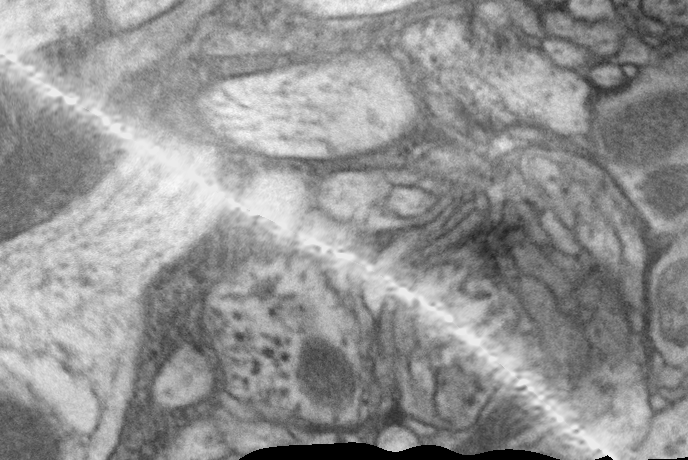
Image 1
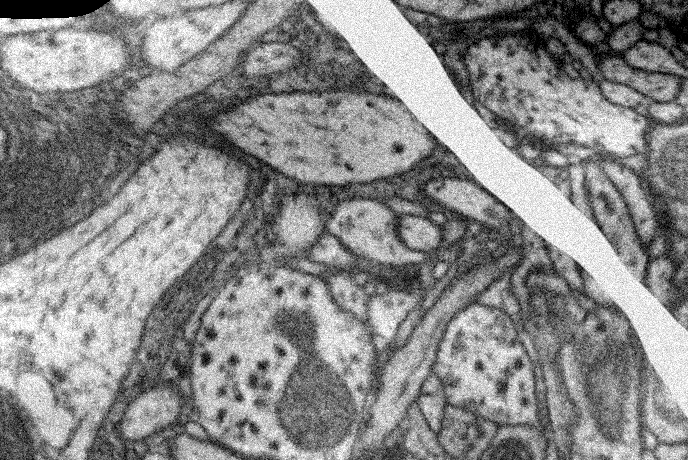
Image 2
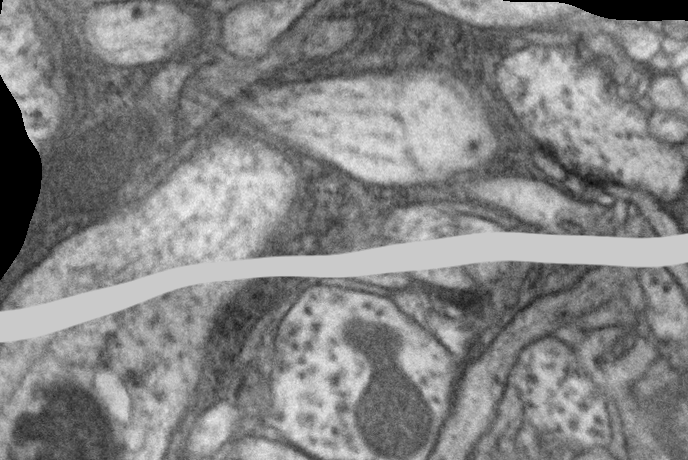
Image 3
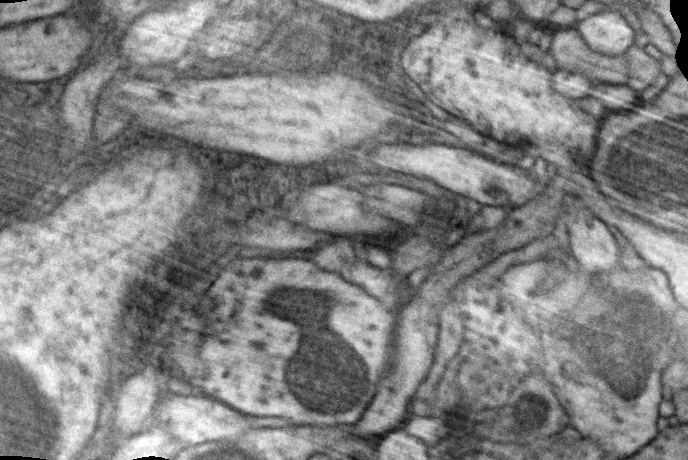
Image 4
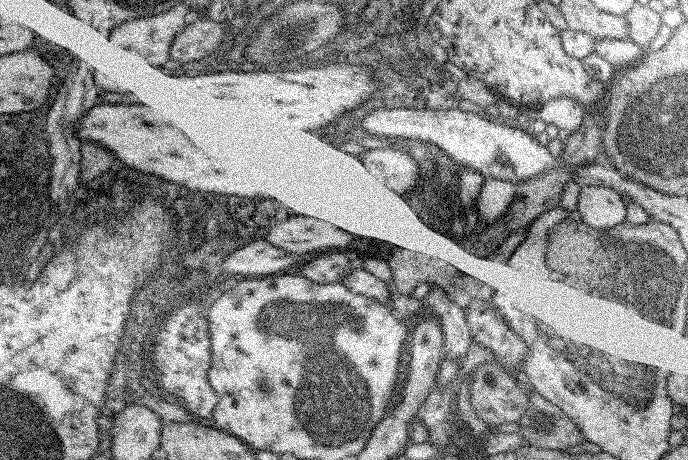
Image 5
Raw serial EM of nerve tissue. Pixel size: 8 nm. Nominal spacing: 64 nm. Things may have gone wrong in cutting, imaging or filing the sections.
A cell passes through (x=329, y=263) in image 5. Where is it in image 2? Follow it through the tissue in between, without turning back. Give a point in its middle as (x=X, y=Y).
(x=348, y=296)

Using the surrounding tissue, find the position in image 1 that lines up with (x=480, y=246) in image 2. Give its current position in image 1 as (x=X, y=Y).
(x=458, y=209)

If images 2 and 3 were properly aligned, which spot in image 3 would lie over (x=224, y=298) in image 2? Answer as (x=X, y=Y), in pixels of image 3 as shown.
(x=300, y=311)

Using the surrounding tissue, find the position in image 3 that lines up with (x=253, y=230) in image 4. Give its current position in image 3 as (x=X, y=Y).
(x=332, y=240)

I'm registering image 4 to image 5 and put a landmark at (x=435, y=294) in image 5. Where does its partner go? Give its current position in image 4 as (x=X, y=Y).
(x=428, y=282)

